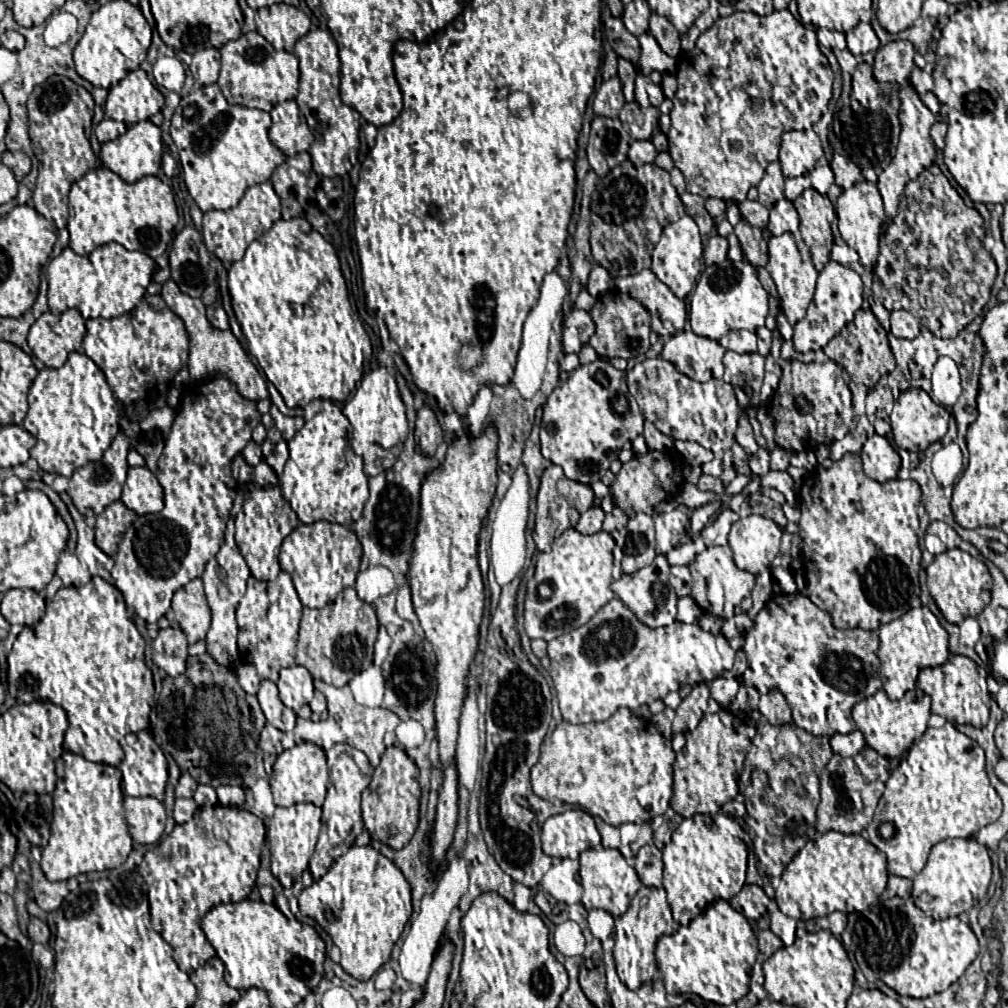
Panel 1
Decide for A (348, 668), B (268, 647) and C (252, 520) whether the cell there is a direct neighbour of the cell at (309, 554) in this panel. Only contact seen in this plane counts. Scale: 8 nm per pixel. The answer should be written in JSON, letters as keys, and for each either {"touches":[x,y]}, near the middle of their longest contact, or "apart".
{"A":{"touches":[330,602]},"B":{"touches":[294,587]},"C":{"touches":[281,545]}}

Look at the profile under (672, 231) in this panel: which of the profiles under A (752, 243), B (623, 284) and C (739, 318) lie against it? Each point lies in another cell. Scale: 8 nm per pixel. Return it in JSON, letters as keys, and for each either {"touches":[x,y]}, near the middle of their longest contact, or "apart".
{"A":"apart","B":{"touches":[666,285]},"C":{"touches":[696,282]}}

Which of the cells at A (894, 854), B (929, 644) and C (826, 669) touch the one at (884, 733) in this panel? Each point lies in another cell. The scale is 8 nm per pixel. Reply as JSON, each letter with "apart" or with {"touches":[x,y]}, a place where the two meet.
{"A":{"touches":[913,743]},"B":{"touches":[896,699]},"C":{"touches":[859,701]}}

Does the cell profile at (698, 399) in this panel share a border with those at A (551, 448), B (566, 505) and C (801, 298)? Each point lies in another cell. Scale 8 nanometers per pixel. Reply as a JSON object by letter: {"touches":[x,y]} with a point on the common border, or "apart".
{"A":{"touches":[633,396]},"B":"apart","C":"apart"}

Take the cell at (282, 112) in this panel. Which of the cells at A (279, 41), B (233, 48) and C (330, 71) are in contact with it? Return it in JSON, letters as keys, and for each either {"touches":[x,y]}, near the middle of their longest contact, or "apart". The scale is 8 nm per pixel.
{"A":"apart","B":{"touches":[281,103]},"C":{"touches":[306,123]}}

